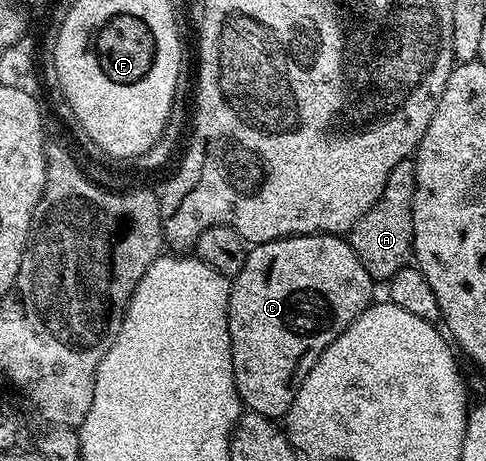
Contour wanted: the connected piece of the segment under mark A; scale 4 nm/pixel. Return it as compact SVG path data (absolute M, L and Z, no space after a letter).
M413 159L400 162L396 166L396 170L392 170L392 174L388 174L388 182L386 189L382 191L382 197L378 199L378 203L368 210L368 214L364 214L360 218L360 222L356 222L356 226L351 228L348 233L348 239L352 250L360 258L360 262L364 266L364 270L368 270L370 279L375 282L388 282L391 278L411 263L414 255L414 231L412 230L412 210L414 209L414 162Z

